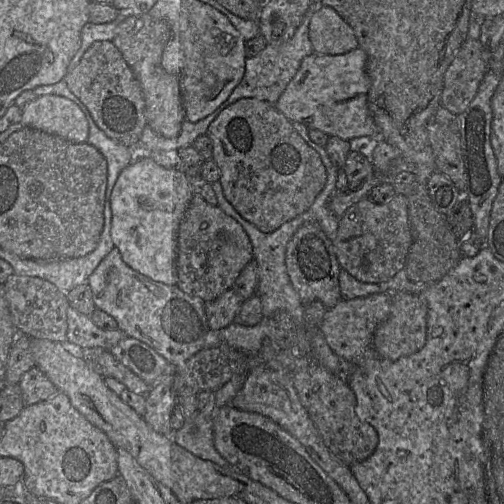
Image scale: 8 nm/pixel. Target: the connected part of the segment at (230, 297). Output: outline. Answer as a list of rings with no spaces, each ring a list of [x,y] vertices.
[[[231,288],[212,301],[205,302],[208,326],[217,332],[230,325],[244,300]]]

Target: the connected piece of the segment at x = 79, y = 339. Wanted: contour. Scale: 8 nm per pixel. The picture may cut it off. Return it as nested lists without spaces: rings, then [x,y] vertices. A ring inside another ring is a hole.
[[[71,305],[67,310],[67,341],[81,348],[101,347],[110,350],[126,335],[120,329],[103,330]]]

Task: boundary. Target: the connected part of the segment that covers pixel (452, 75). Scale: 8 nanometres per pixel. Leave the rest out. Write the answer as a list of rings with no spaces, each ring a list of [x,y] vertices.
[[[466,38],[444,73],[440,107],[458,116],[469,106],[486,73],[479,39]]]

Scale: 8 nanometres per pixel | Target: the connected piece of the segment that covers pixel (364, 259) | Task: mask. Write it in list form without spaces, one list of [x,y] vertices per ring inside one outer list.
[[[396,193],[382,204],[364,198],[351,205],[339,218],[336,237],[332,241],[341,269],[362,283],[385,282],[402,270],[411,243],[407,198]]]

